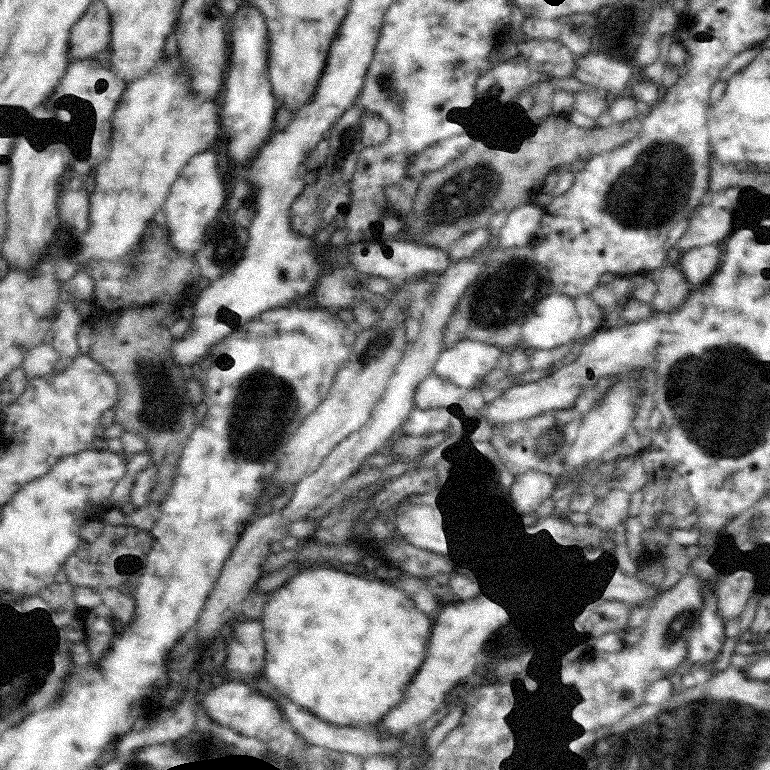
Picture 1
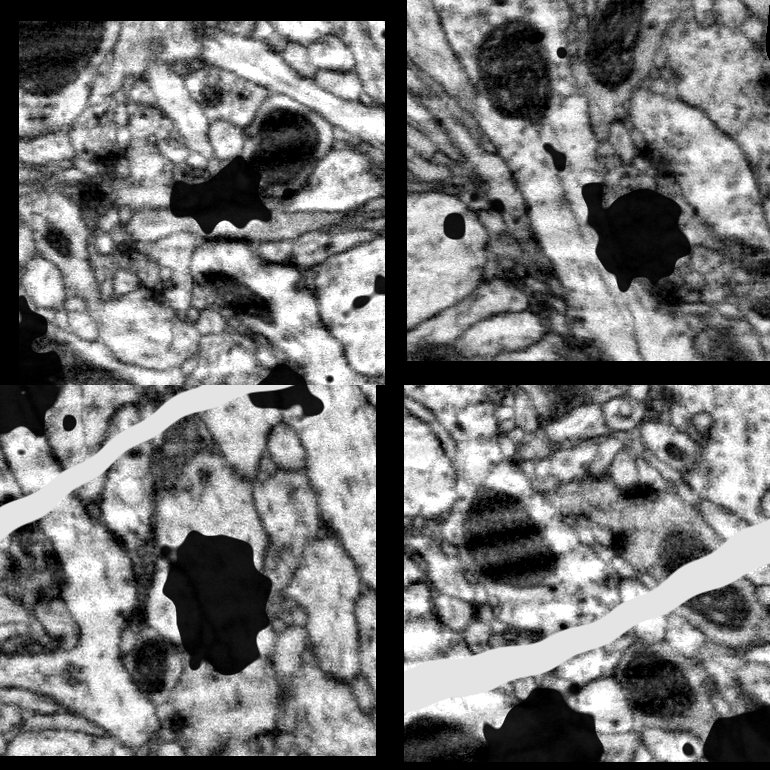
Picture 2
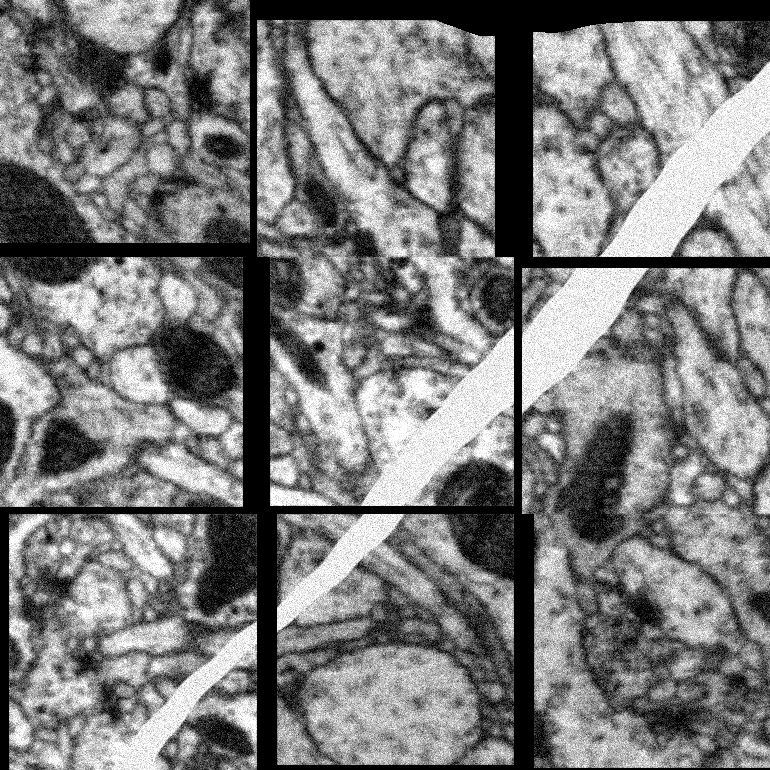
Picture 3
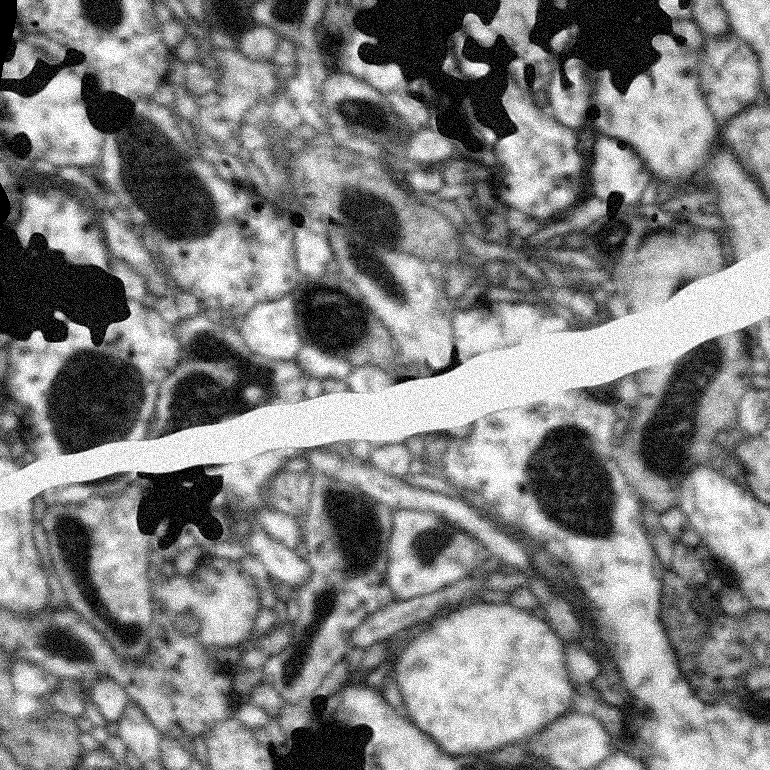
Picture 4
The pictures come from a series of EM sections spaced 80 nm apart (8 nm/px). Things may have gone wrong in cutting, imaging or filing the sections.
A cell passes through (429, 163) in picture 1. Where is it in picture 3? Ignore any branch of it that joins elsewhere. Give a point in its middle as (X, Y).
(283, 256)

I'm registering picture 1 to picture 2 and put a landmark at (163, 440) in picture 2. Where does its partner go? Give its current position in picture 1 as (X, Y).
(219, 30)

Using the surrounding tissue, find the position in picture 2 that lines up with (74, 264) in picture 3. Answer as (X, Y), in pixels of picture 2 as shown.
(542, 570)

